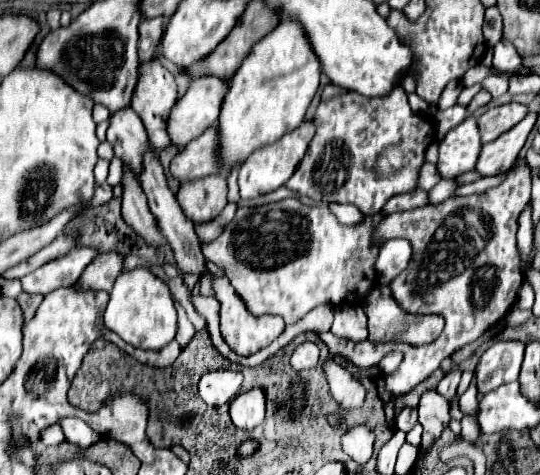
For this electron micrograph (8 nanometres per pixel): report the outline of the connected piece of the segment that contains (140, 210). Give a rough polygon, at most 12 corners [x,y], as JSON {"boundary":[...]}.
{"boundary":[[124,169],[122,217],[150,245],[162,245],[146,195]]}

